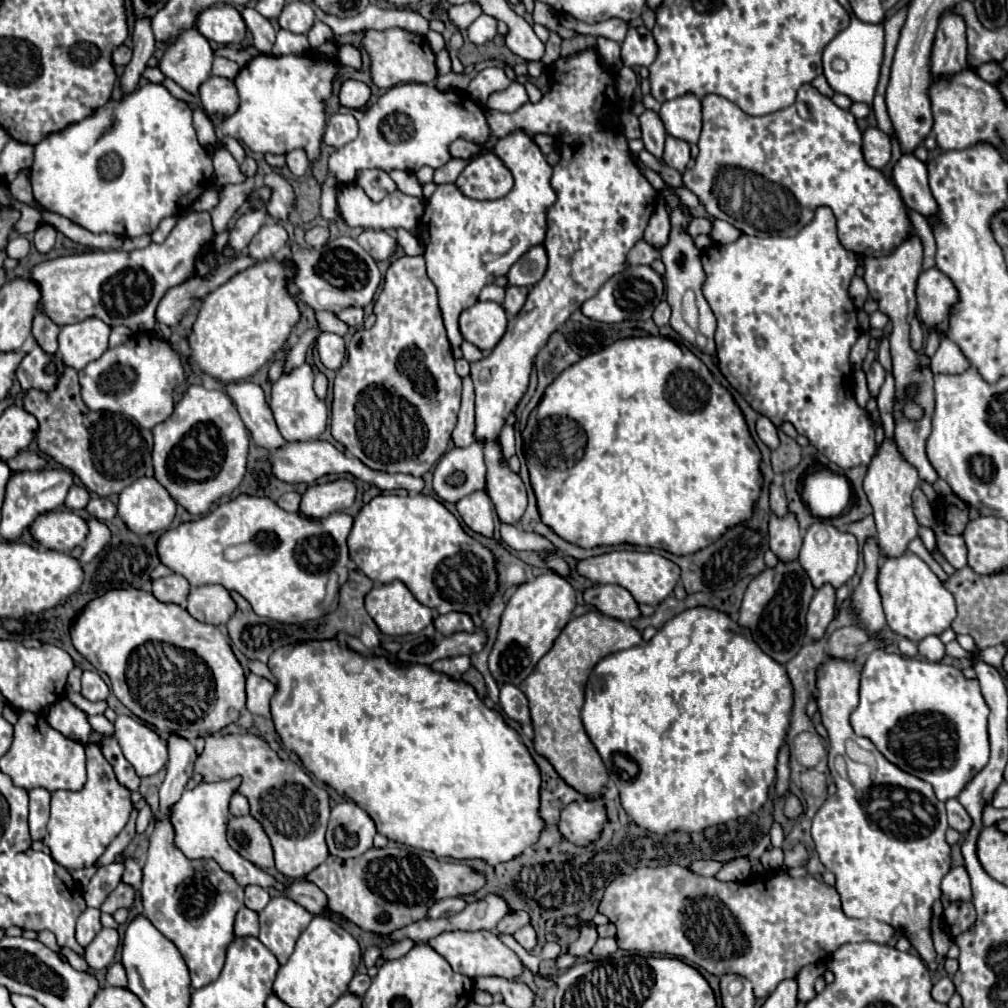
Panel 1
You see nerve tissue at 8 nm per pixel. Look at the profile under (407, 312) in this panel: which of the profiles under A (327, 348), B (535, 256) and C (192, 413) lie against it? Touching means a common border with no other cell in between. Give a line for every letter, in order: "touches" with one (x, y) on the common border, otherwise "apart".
A: touches (345, 355)
B: apart
C: apart

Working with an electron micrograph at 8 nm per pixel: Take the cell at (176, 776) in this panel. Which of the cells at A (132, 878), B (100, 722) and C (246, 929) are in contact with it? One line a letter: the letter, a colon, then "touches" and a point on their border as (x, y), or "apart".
A: touches (141, 877)
B: apart
C: touches (234, 921)

